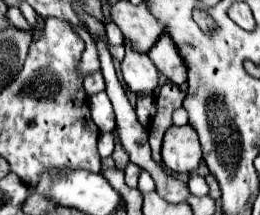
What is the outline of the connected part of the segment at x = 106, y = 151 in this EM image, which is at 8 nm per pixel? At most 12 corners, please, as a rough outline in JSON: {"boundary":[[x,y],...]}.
{"boundary":[[102,133],[98,139],[100,157],[110,157],[116,135]]}

